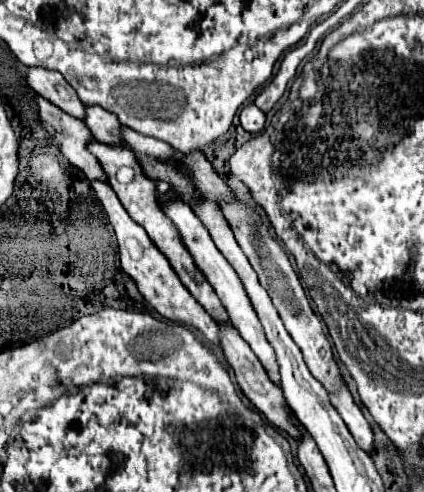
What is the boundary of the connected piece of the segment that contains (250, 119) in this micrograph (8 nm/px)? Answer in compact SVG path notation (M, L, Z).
M248 104L248 106L244 106L242 108L242 112L240 112L240 122L242 122L242 128L246 130L246 132L260 132L262 128L264 128L264 122L266 122L266 116L264 116L264 112L258 108L258 106L254 106L254 104Z

